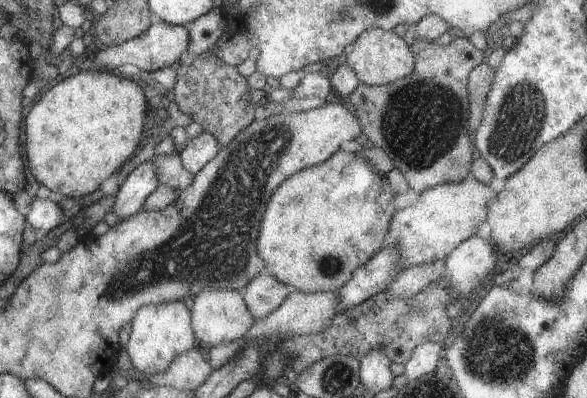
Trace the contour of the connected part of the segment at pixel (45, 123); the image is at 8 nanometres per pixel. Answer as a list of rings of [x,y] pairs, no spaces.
[[[80,71],[71,75],[44,92],[25,116],[26,168],[39,184],[51,192],[69,198],[91,194],[105,178],[118,172],[125,160],[138,150],[145,118],[151,110],[152,104],[145,101],[137,78],[125,79],[98,71]]]

